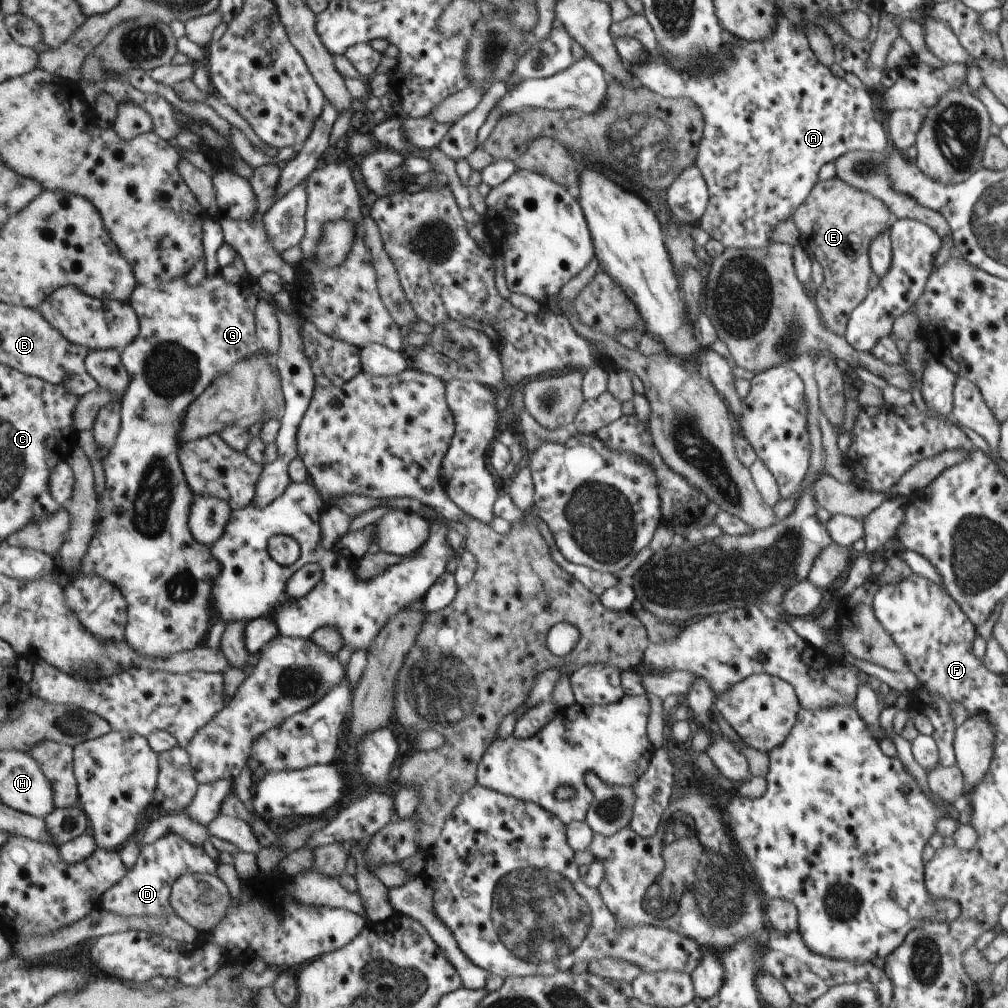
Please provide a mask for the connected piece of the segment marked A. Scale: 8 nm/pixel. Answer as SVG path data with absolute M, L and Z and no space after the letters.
M781 13L778 14L776 24L774 25L774 34L765 41L744 41L739 40L732 49L732 58L725 67L722 67L715 73L700 73L699 75L688 75L684 72L680 74L673 69L666 60L657 52L653 55L646 52L648 58L637 60L637 62L627 63L632 72L632 79L635 86L649 89L654 93L664 97L674 99L688 98L691 99L701 110L703 118L705 118L705 126L703 136L700 138L698 146L698 157L694 162L701 171L701 174L707 182L708 189L708 206L704 210L703 216L697 221L697 226L701 227L711 239L715 239L723 245L724 249L763 249L764 246L772 244L771 232L779 222L792 216L797 208L805 202L808 194L811 192L813 185L817 182L817 170L834 161L847 151L869 151L874 153L883 153L887 146L887 136L883 132L883 128L877 124L873 114L871 114L871 98L864 89L854 89L847 86L843 80L831 76L831 72L825 68L821 62L817 62L816 55L808 45L808 39L796 27L792 25Z

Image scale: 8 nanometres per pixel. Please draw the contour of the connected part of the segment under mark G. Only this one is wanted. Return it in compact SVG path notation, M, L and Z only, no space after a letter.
M215 274L208 277L198 284L191 286L184 277L183 279L175 279L168 283L162 283L155 290L148 286L138 285L137 290L132 294L129 302L133 308L138 311L140 318L140 333L136 340L129 346L126 346L122 353L122 361L131 377L128 389L122 398L122 421L121 428L116 440L116 445L111 449L108 457L104 460L103 470L105 476L105 488L99 496L99 521L96 527L96 533L88 548L88 554L82 558L80 562L79 577L101 577L112 582L124 594L128 602L128 628L126 641L130 647L143 657L151 657L153 659L168 659L177 653L187 653L195 649L199 649L203 644L203 640L208 638L209 623L215 622L213 613L213 590L216 580L220 577L222 562L214 557L214 552L210 546L200 543L190 529L190 515L192 514L192 506L194 505L195 492L188 483L188 478L184 473L182 462L180 461L180 453L184 448L184 444L180 439L180 435L184 430L183 422L185 414L196 401L216 380L216 378L229 369L233 365L242 361L244 358L250 357L255 353L263 350L260 338L257 334L256 306L260 304L260 299L256 292L252 289L252 282L243 280L236 284L227 284L223 280L223 276Z

